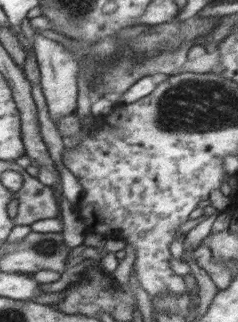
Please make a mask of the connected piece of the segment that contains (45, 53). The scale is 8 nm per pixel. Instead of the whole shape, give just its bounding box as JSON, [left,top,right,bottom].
[32,28,79,125]

